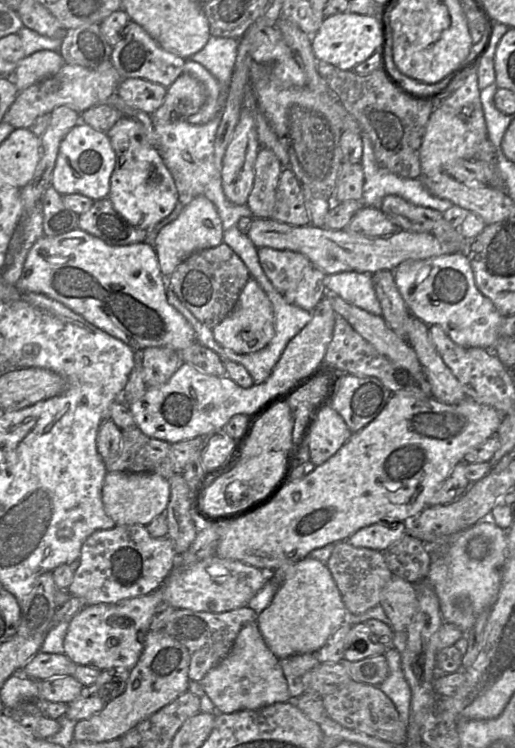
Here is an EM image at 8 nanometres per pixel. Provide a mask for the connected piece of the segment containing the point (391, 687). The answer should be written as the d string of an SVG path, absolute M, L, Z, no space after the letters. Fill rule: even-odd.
M392 647L383 655L389 666L389 674L378 687L390 698L401 720L408 726L411 689L403 673L401 654Z

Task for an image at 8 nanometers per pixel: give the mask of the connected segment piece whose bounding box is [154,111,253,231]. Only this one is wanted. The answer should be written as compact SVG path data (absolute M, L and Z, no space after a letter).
M222 111L205 124L194 125L187 121L174 123L154 122L154 129L159 137L160 155L174 179L179 203L186 205L194 197L205 195L215 205L223 229L226 231L233 226L237 226L242 217L253 217L253 215L247 204L234 204L227 199L223 192L221 169L216 166L214 156L214 142L221 118Z

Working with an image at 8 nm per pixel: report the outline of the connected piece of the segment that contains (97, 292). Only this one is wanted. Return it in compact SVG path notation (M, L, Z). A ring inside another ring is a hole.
M80 228L54 237L43 235L30 248L22 274L14 285L21 291L43 294L62 303L135 351L168 347L181 352L196 341L191 324L168 302L167 277L160 270L155 248L145 241L111 245Z

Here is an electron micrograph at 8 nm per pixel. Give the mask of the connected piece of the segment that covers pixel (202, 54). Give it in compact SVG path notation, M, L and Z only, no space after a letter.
M211 36L206 45L189 59L200 63L218 81L227 100L227 92L236 62L239 40Z

